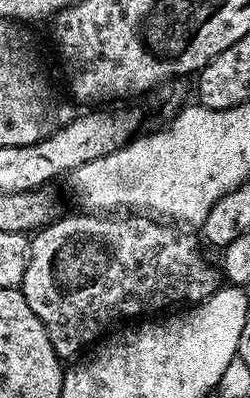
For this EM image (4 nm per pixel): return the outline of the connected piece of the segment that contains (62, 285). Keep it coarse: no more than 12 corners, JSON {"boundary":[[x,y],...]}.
{"boundary":[[143,213],[30,236],[21,284],[60,360],[221,286]]}

